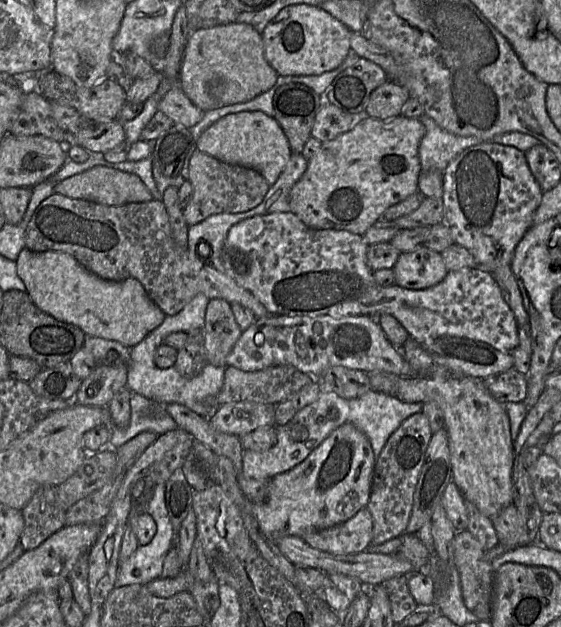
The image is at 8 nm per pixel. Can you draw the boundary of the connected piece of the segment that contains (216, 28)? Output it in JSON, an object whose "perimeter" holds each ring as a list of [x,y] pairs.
{"perimeter":[[[224,19],[190,30],[177,84],[194,105],[206,112],[252,100],[272,87],[276,77],[264,58],[261,34],[245,21]]]}

